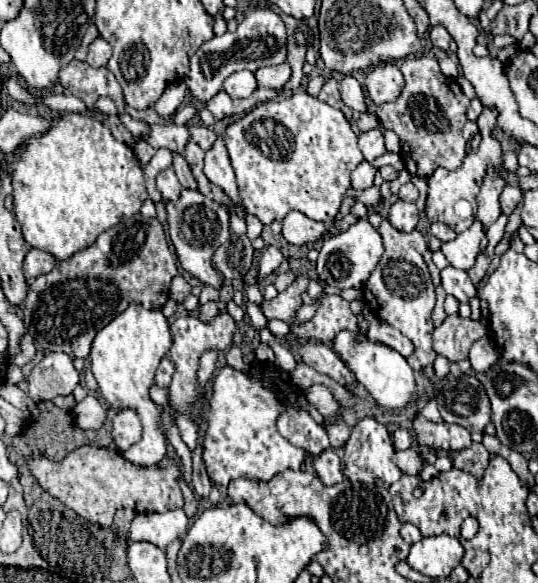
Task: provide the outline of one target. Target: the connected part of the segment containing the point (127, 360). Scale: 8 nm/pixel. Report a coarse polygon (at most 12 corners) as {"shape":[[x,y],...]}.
{"shape":[[130,304],[92,342],[100,396],[136,410],[132,464],[168,450],[154,372],[172,338],[166,316]]}

